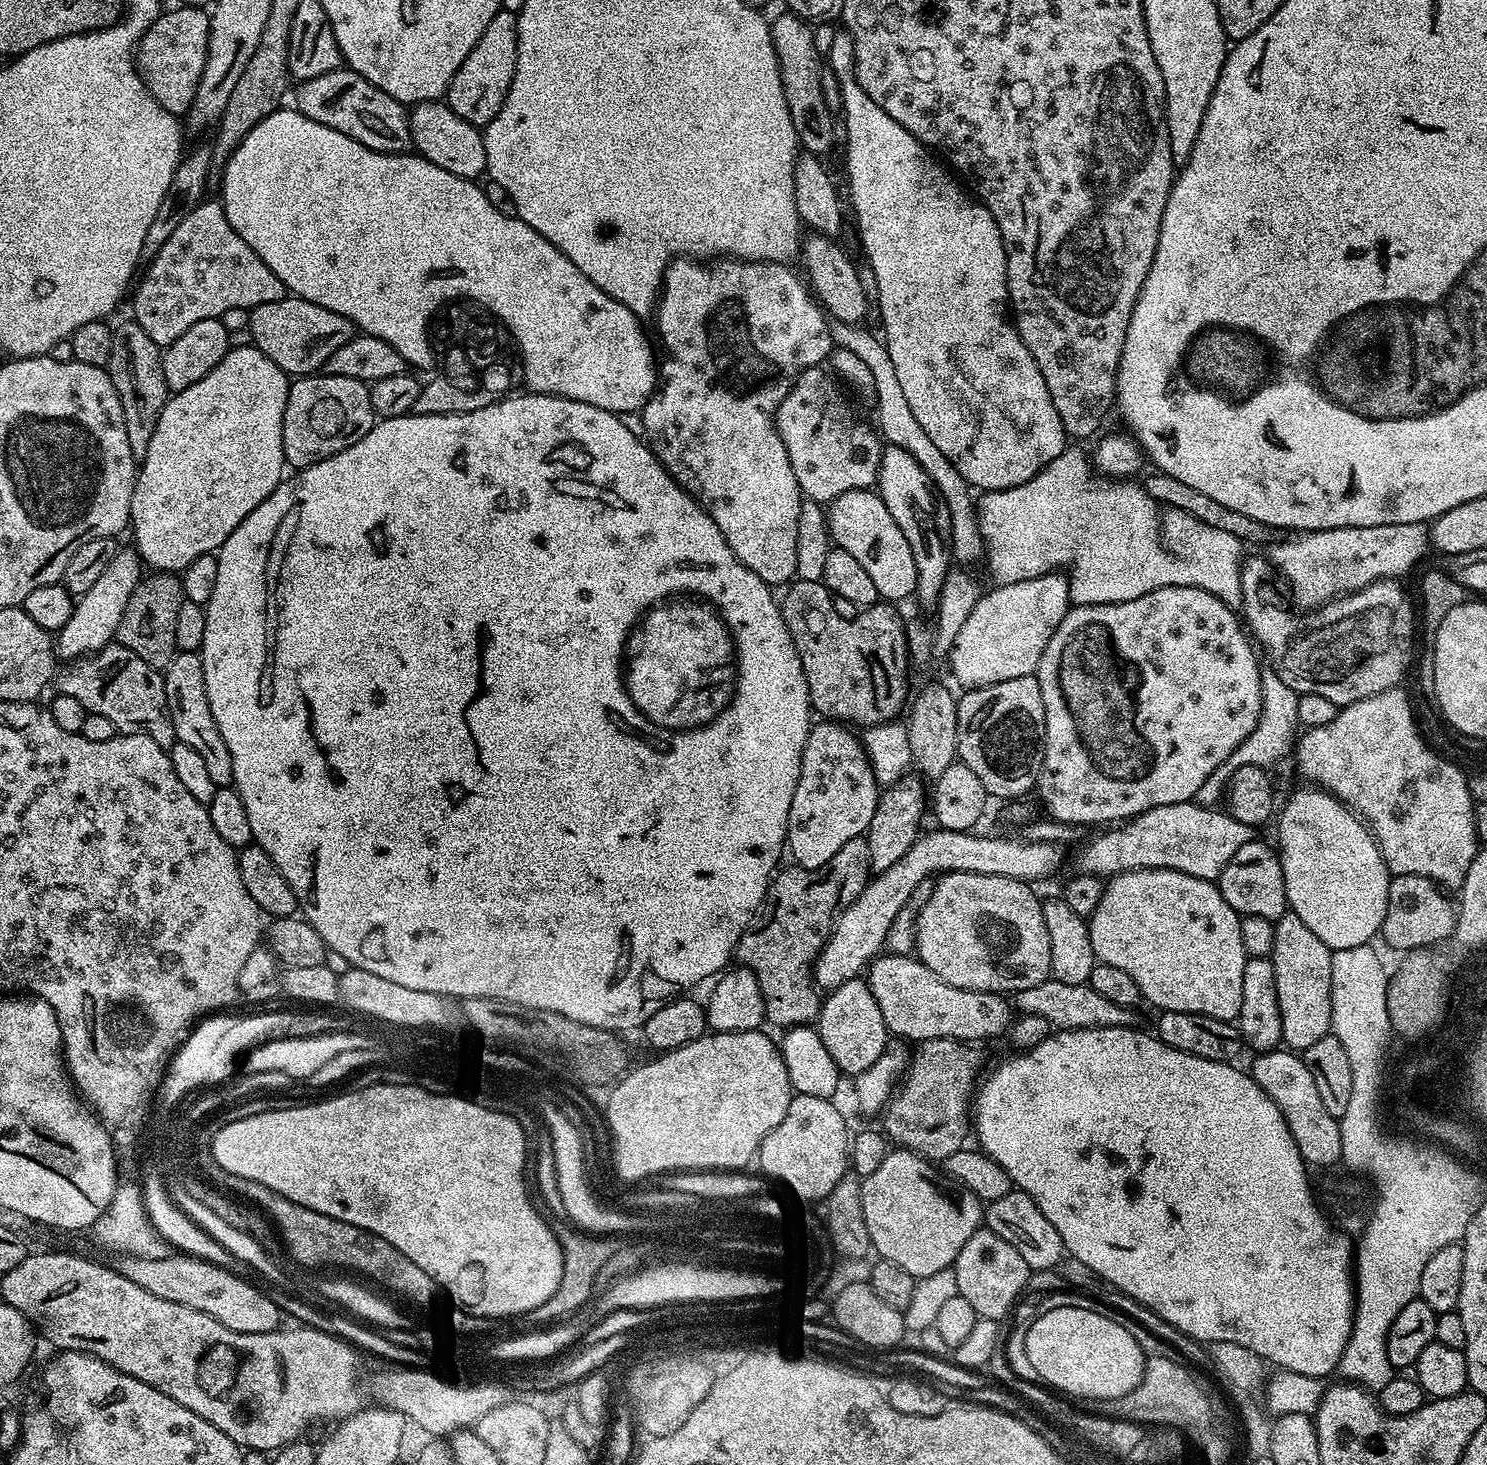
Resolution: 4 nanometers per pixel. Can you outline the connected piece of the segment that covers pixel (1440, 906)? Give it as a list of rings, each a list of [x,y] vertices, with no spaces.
[[[1418,874],[1392,876],[1388,881],[1388,901],[1386,918],[1382,922],[1379,935],[1400,954],[1407,954],[1416,948],[1437,945],[1456,931],[1457,909],[1447,900],[1445,889],[1435,880]]]

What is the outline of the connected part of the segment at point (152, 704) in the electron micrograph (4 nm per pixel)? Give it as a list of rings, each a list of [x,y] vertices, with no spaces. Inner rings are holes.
[[[113,642],[99,652],[71,661],[59,669],[54,688],[59,695],[78,698],[88,713],[110,718],[117,733],[141,732],[167,749],[177,743],[172,720],[168,717],[161,669],[142,662],[142,658],[138,658],[134,650],[126,650],[126,646]]]

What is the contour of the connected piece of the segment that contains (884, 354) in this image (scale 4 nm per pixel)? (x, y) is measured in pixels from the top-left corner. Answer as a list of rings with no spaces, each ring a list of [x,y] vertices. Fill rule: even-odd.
[[[833,323],[831,330],[833,345],[836,348],[850,350],[850,354],[858,354],[858,358],[862,358],[862,362],[866,362],[866,366],[870,369],[872,392],[874,397],[876,396],[877,421],[875,420],[875,423],[878,425],[879,435],[891,447],[906,450],[916,459],[918,466],[922,466],[922,470],[930,474],[932,485],[947,506],[950,514],[950,538],[952,539],[950,547],[953,561],[957,565],[968,566],[964,564],[972,564],[976,559],[981,559],[984,556],[984,539],[976,521],[977,505],[974,503],[974,496],[972,500],[971,490],[968,489],[969,481],[954,467],[952,459],[942,450],[938,450],[934,442],[930,442],[926,430],[922,430],[922,422],[914,418],[914,410],[910,410],[908,405],[908,396],[902,391],[902,385],[898,383],[898,373],[894,371],[894,362],[890,362],[888,345],[877,333],[875,336],[874,333],[867,332],[864,326],[857,324]]]

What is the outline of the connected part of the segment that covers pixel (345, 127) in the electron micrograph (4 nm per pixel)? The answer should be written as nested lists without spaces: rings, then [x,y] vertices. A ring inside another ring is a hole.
[[[342,66],[329,74],[303,81],[297,88],[294,106],[311,121],[336,129],[375,152],[400,154],[411,147],[405,105],[398,103],[385,91],[378,90],[352,69]]]

